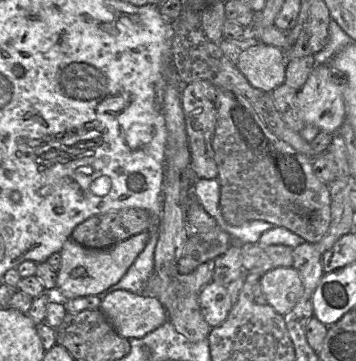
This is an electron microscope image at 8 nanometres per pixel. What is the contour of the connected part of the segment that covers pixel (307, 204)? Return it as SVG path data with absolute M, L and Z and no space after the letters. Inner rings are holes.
M217 89L217 118L212 140L220 184L220 209L224 220L233 226L248 221L266 221L297 234L315 244L327 232L331 220L331 196L328 184L319 180L312 169L312 159L278 138L263 122L250 102L231 91Z

